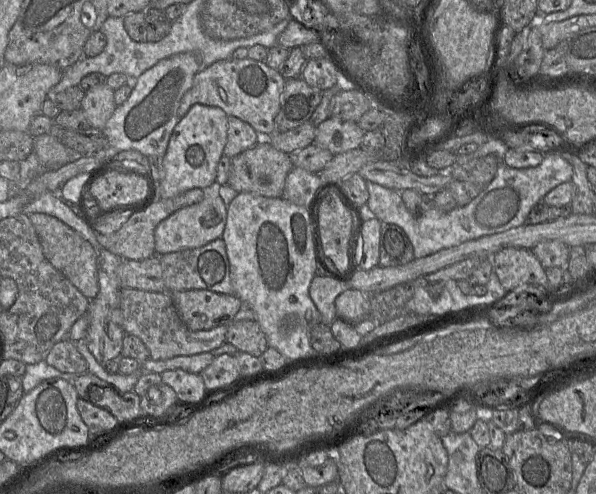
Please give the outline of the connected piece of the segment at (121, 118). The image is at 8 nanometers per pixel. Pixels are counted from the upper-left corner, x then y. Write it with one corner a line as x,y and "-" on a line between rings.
179,53
160,60
134,81
128,99
116,106
102,133
115,151
137,150
146,156
163,157
174,127
181,119
178,108
183,95
191,88
195,74
201,69
199,56

